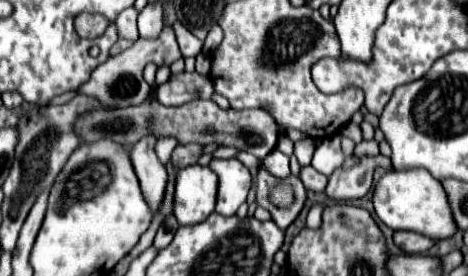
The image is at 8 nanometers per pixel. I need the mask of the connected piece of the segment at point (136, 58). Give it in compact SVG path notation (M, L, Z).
M164 26L162 32L158 34L158 40L148 40L148 38L138 38L128 50L124 50L118 56L108 58L104 64L100 64L90 80L86 84L80 86L80 94L88 94L98 98L100 102L114 106L114 108L124 108L124 106L134 106L134 104L142 104L148 96L148 84L142 78L142 70L148 62L154 62L154 58L161 59L161 63L170 66L174 60L182 58L180 48L176 44L176 36L172 26Z

